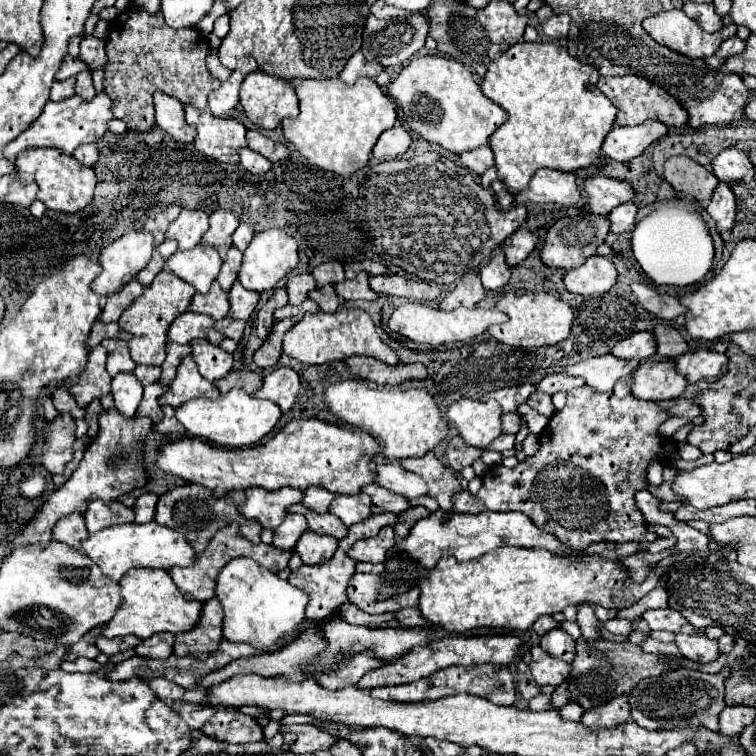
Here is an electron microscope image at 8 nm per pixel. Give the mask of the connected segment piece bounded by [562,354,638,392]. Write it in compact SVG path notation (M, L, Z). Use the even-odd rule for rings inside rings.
M606 354L606 356L582 360L572 366L564 366L562 372L570 376L580 376L590 388L598 392L606 392L614 386L616 380L630 376L636 366L638 366L638 360L620 360Z

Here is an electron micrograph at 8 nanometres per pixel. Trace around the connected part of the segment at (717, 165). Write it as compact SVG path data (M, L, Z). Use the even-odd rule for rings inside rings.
M726 148L724 152L720 152L714 160L712 160L712 170L718 176L718 180L734 184L734 182L742 182L748 176L754 174L754 166L748 160L748 156L738 150L738 148Z

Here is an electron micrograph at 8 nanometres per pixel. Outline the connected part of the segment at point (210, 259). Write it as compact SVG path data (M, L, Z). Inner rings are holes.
M198 244L192 250L176 250L166 262L166 268L170 272L190 282L202 294L210 290L210 284L218 276L220 266L222 260L218 256L218 250L206 244Z

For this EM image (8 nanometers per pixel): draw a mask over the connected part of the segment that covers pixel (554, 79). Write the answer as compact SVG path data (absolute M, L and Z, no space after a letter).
M518 42L488 66L488 72L482 80L482 92L508 112L508 120L490 136L488 144L494 152L498 178L504 182L510 194L518 194L520 190L524 190L532 174L542 166L562 172L574 172L578 168L586 168L598 158L600 146L614 126L616 110L614 104L598 90L596 82L598 72L594 70L594 66L570 58L568 50L564 46L558 46L556 42Z

